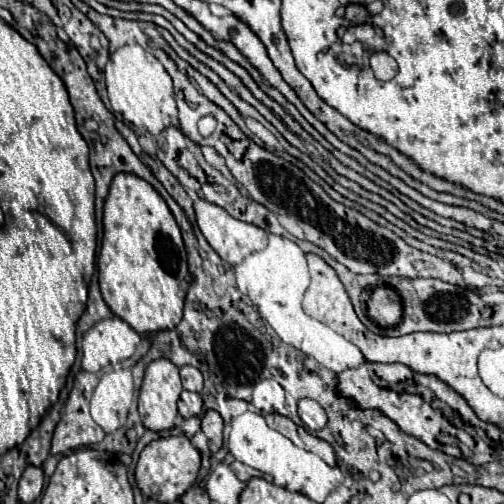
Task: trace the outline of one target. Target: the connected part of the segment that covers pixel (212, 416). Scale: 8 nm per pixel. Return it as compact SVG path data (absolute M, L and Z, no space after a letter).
M205 410L201 416L201 430L209 438L211 452L217 452L223 444L223 418L215 410Z

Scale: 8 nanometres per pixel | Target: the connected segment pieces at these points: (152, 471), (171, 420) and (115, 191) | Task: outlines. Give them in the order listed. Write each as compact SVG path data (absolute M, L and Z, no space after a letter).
M185 434L157 438L157 440L149 442L139 456L139 462L135 468L137 486L141 488L141 492L145 496L153 496L159 502L173 502L195 482L199 466L201 466L199 450L191 444L191 440Z
M159 358L147 366L139 392L139 416L145 428L163 432L175 426L181 390L179 368L173 362Z
M119 172L111 180L103 206L103 240L97 258L97 270L103 300L113 310L113 314L121 316L137 332L151 334L159 330L171 330L181 322L183 302L191 282L181 230L161 194L137 174Z

